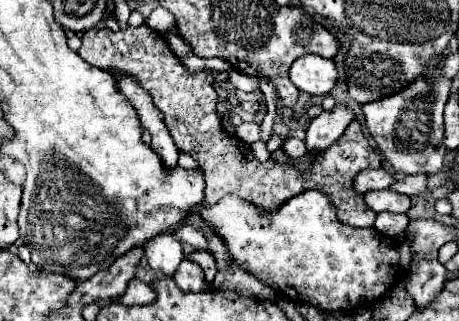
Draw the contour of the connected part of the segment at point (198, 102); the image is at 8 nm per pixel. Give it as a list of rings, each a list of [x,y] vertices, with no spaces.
[[[127,26],[119,32],[109,32],[101,28],[87,30],[81,42],[83,44],[79,48],[79,56],[85,62],[95,68],[103,68],[103,62],[107,62],[111,70],[135,76],[139,84],[151,94],[155,106],[165,116],[165,124],[177,148],[185,154],[191,154],[199,162],[199,168],[205,172],[207,204],[211,204],[211,198],[213,202],[217,202],[225,194],[239,194],[241,198],[253,202],[263,210],[275,210],[283,200],[289,200],[295,194],[301,194],[305,190],[319,190],[327,194],[327,198],[335,204],[337,218],[341,222],[357,228],[373,226],[377,214],[367,208],[363,194],[355,192],[353,180],[361,170],[381,168],[383,160],[381,154],[369,146],[369,140],[365,138],[357,120],[347,126],[345,134],[333,146],[317,152],[311,166],[305,170],[299,170],[291,164],[279,164],[273,158],[269,158],[267,162],[259,162],[253,156],[249,144],[247,152],[241,150],[239,142],[223,130],[221,118],[217,116],[217,92],[213,90],[211,72],[201,70],[197,74],[189,74],[181,66],[179,58],[171,52],[167,40],[159,36],[159,32],[149,26]]]

